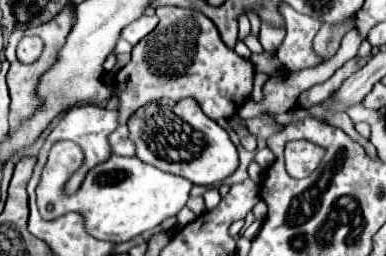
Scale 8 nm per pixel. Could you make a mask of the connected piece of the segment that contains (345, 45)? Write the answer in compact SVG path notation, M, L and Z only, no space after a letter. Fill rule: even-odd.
M353 29L353 31L349 31L349 33L343 37L339 51L337 51L329 61L325 61L325 63L321 63L321 65L317 65L317 67L311 67L311 69L297 71L297 73L281 73L281 75L269 77L269 81L263 85L263 101L259 101L259 103L247 101L247 103L239 109L239 117L241 117L241 119L249 119L249 117L261 115L263 111L269 113L269 115L277 115L277 113L285 113L285 111L293 109L297 97L299 97L303 91L307 91L309 87L313 87L313 85L317 85L317 83L327 81L339 67L343 67L343 63L345 63L347 59L355 57L355 55L357 55L357 49L359 49L359 45L361 45L361 41L363 41L363 39L359 37L357 29Z

